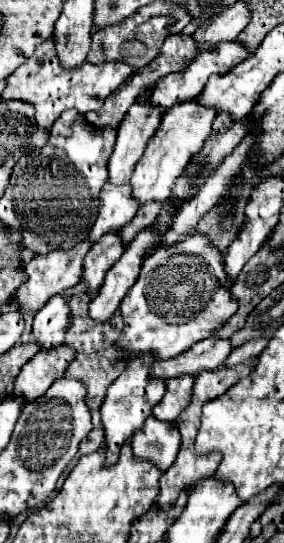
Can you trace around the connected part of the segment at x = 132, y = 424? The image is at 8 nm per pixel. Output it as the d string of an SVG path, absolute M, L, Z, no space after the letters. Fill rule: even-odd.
M138 355L136 359L130 359L128 367L124 369L124 373L108 387L106 399L100 407L102 411L102 425L106 429L106 439L104 445L108 447L108 459L106 465L114 465L120 453L120 447L134 435L134 431L138 431L146 417L152 415L152 407L162 399L164 395L164 387L166 383L160 383L160 379L148 379L148 371L152 369L152 355Z

